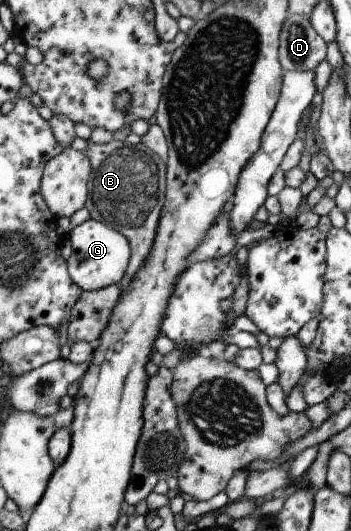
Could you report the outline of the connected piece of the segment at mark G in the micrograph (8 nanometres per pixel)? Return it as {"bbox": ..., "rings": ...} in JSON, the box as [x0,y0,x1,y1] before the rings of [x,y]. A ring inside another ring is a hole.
{"bbox":[65,218,129,292],"rings":[[[88,218],[66,235],[71,243],[71,253],[65,260],[67,272],[78,288],[91,292],[111,285],[118,285],[129,262],[129,243],[114,227]]]}

